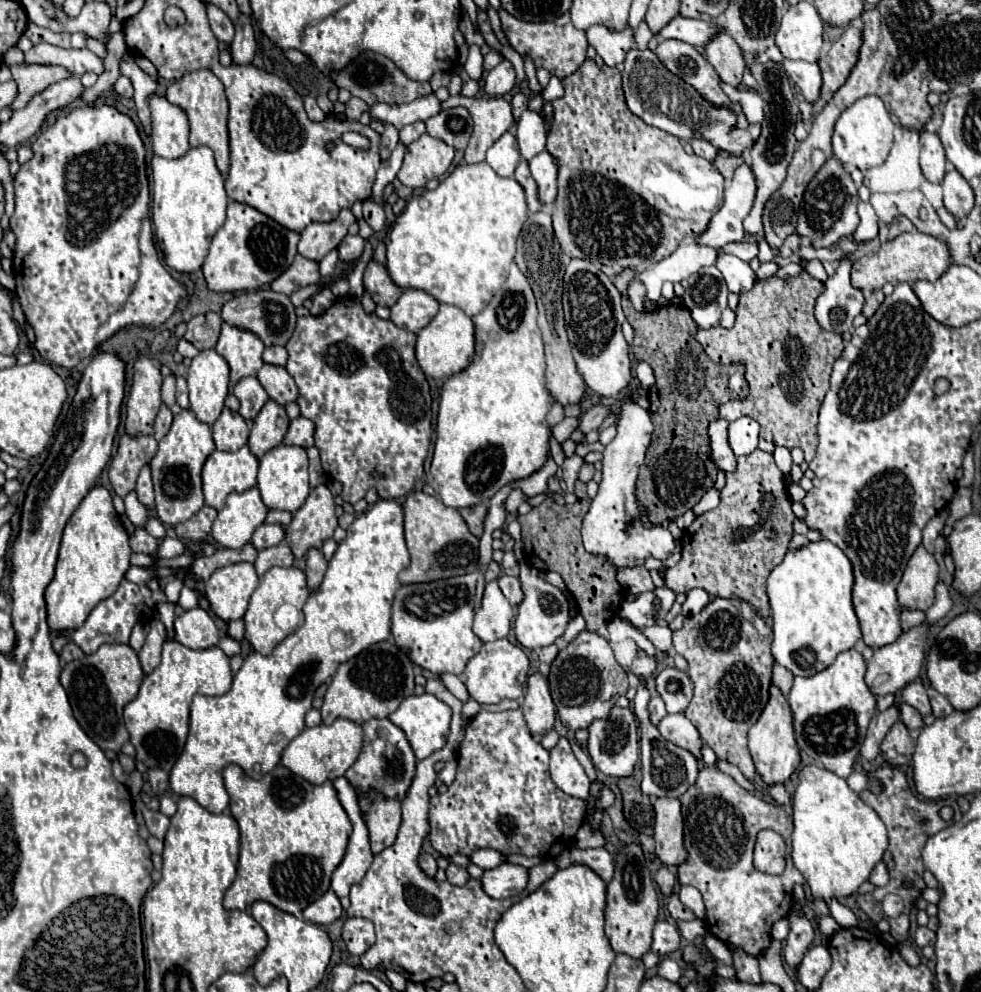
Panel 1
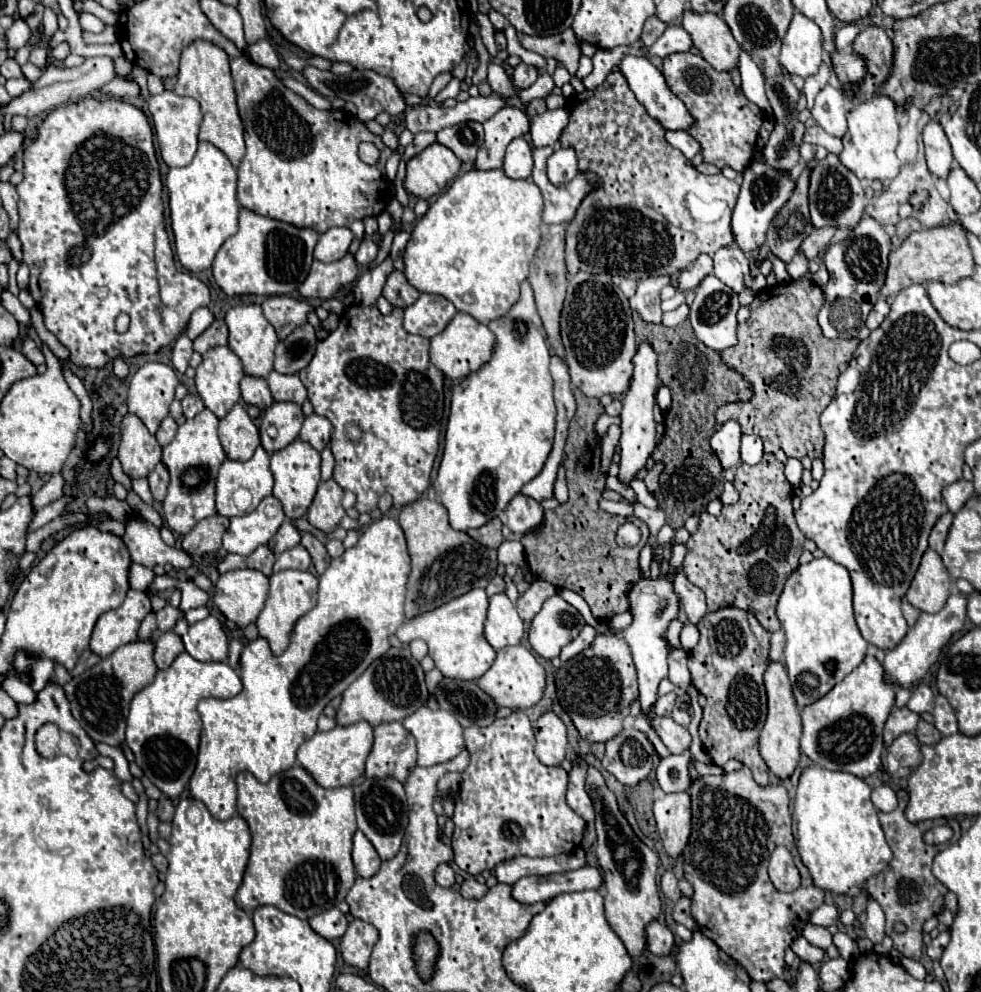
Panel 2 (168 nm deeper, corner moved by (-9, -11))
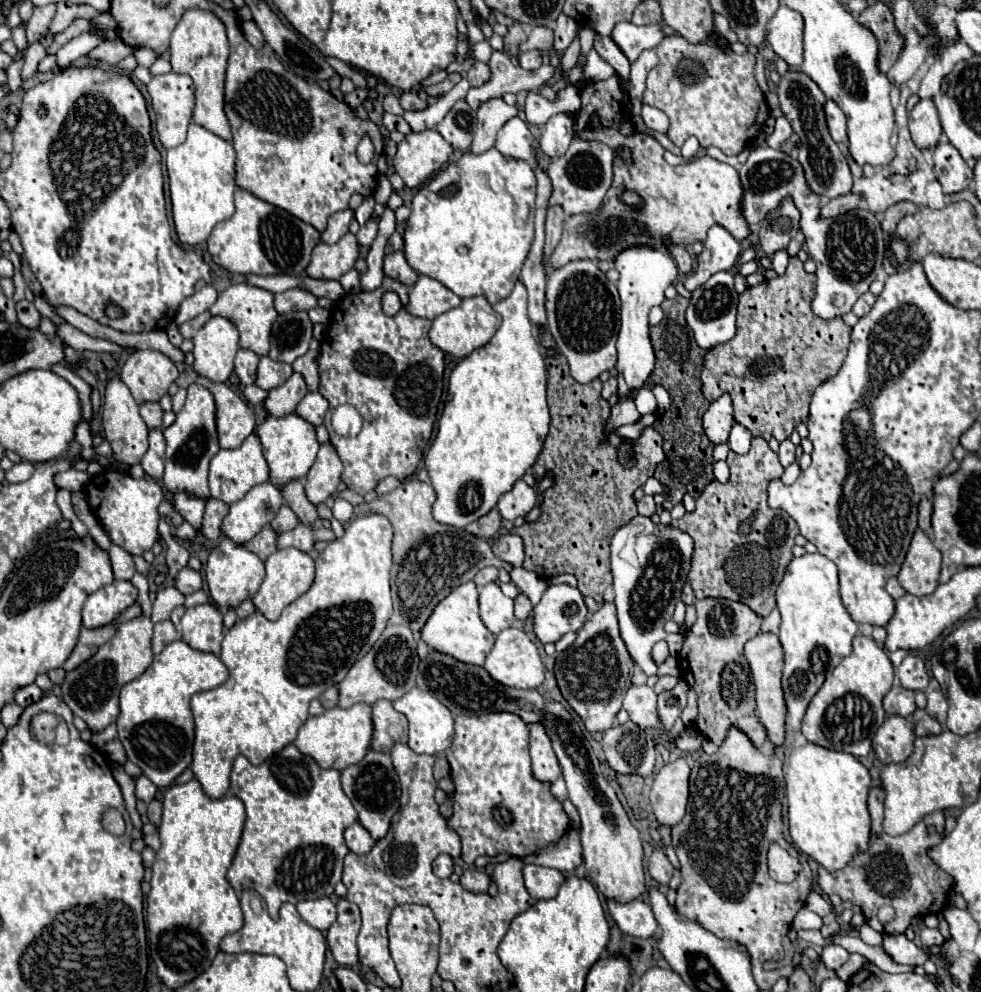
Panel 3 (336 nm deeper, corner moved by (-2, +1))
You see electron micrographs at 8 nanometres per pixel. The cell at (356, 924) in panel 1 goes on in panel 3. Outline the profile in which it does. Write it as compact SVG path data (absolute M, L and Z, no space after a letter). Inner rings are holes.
M340 898L336 908L338 908L338 918L328 928L326 934L328 948L340 966L354 966L358 964L356 936L360 930L360 910L356 904L348 902L346 898Z

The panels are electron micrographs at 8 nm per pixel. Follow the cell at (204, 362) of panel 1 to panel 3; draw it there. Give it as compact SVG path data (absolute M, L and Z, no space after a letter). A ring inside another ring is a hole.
M212 316L194 336L194 370L214 382L226 382L234 370L238 330L224 316Z

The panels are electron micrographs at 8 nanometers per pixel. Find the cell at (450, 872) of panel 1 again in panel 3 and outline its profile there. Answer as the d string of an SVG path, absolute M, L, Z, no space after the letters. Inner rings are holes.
M466 870L460 878L460 884L470 892L486 892L490 884L490 876L480 870Z

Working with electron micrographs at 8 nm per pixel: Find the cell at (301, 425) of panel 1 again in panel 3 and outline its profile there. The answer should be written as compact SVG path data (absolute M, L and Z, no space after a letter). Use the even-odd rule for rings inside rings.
M308 392L308 394L300 400L296 412L298 412L302 418L306 418L308 422L312 422L314 426L320 426L320 424L324 422L326 412L328 412L328 400L326 400L320 392Z

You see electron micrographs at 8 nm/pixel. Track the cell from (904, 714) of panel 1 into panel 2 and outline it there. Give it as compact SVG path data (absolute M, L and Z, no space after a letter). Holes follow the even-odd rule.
M919 720L915 736L921 744L935 744L935 742L941 740L941 732L933 724L927 724L925 720Z

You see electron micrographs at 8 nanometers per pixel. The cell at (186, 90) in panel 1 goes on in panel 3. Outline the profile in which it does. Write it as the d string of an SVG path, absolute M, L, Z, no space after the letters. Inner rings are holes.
M190 8L184 12L180 22L176 24L172 38L170 38L170 62L172 70L178 74L188 74L194 80L196 88L196 108L194 108L194 122L204 126L206 130L218 134L224 140L232 140L230 124L224 114L224 74L226 74L226 60L228 60L228 38L226 26L214 12L202 8Z

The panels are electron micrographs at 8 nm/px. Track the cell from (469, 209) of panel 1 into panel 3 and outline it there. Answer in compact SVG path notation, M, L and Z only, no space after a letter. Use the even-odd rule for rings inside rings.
M496 148L482 154L466 152L460 160L448 164L412 200L412 214L404 230L404 254L418 272L442 282L460 298L486 296L490 304L504 300L522 270L534 238L534 198L536 176L528 162L502 156Z

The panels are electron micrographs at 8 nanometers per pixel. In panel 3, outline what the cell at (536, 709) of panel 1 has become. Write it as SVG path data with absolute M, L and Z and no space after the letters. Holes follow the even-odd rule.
M530 724L530 758L532 758L532 772L534 778L546 784L554 784L560 776L558 760L554 756L550 738L546 736L546 730L542 724Z

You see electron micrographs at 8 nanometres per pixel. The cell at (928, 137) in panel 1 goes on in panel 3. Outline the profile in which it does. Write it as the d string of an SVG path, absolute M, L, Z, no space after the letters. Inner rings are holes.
M922 98L910 112L910 134L918 148L934 148L938 144L942 126L930 98Z

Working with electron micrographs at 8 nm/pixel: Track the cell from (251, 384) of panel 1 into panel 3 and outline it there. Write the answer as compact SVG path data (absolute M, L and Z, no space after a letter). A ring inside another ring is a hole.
M240 348L240 350L238 350L236 360L234 360L234 372L238 374L242 386L254 384L258 360L260 360L260 358L258 358L252 350L248 350L248 348Z

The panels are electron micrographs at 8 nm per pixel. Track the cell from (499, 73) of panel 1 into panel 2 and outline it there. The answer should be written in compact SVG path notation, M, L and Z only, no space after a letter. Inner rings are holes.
M521 62L513 70L513 84L517 84L517 88L527 88L537 80L537 76L539 76L539 72L537 72L535 66L527 66L527 64Z

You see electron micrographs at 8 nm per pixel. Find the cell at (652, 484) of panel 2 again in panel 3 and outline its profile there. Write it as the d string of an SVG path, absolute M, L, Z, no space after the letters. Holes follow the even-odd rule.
M560 352L546 356L548 368L548 406L550 406L550 434L534 464L536 482L546 472L554 474L554 486L544 490L540 516L536 522L524 522L510 532L524 540L524 568L536 572L540 578L558 574L572 574L584 596L602 604L604 590L612 584L610 576L610 536L634 518L636 500L634 492L664 460L662 436L654 428L644 428L636 440L624 440L610 430L604 440L606 420L610 418L610 404L600 396L602 382L596 378L590 384L578 384L570 372L566 358ZM628 442L634 452L634 464L624 466L618 462L618 446Z

